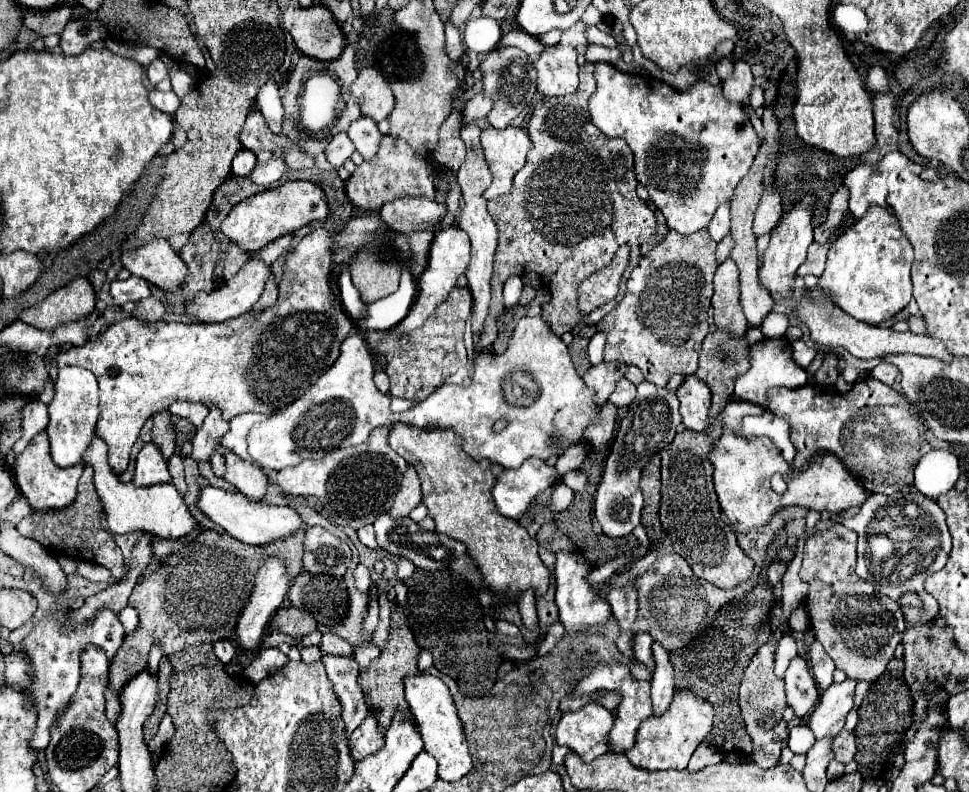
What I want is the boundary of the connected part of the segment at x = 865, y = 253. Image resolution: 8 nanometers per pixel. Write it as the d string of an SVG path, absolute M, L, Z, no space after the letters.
M871 206L865 218L857 220L833 242L827 254L825 272L819 278L819 288L829 294L837 308L855 320L879 326L909 304L913 296L913 284L909 278L911 264L913 246L903 234L897 218L885 208Z

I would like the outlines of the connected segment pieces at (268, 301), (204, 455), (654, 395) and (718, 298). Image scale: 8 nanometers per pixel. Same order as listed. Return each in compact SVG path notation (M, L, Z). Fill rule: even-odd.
M271 278L271 282L267 282L265 292L261 294L259 302L253 306L253 312L263 312L263 310L275 306L275 302L277 302L277 284L275 284L275 280Z
M209 408L209 416L205 418L203 426L197 430L197 434L193 438L193 458L197 462L209 460L227 430L229 430L229 422L223 420L221 410Z
M647 380L641 382L637 386L635 402L631 402L627 416L621 420L619 432L613 440L611 452L605 462L601 484L595 494L595 518L603 526L603 534L611 538L623 538L631 534L631 530L639 524L643 508L643 496L639 488L641 470L659 450L665 450L665 446L673 442L675 428L679 424L681 424L681 414L675 392L659 388Z
M731 258L715 272L715 294L711 304L715 308L715 326L719 330L729 330L733 338L741 338L747 330L747 320L739 306L739 270Z

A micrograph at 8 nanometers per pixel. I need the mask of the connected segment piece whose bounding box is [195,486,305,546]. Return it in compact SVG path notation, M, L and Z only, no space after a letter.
M203 486L199 490L195 506L207 518L211 518L215 524L219 524L227 534L231 534L233 538L237 538L243 544L253 544L253 546L263 546L263 544L269 544L273 540L285 538L285 536L289 536L305 526L301 516L293 508L269 506L265 502L249 502L239 492L225 492L225 490L215 488L215 486Z

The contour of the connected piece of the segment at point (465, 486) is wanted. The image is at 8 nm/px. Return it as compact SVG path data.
M395 424L391 428L389 446L415 466L421 478L423 504L429 508L429 516L435 520L435 532L467 544L469 554L475 558L475 564L483 574L485 586L497 592L511 592L517 598L527 588L533 588L537 598L547 590L551 572L537 554L537 540L531 538L523 526L499 514L495 508L491 496L491 488L495 484L495 476L489 470L491 462L475 462L461 452L461 438L447 428L441 430Z

